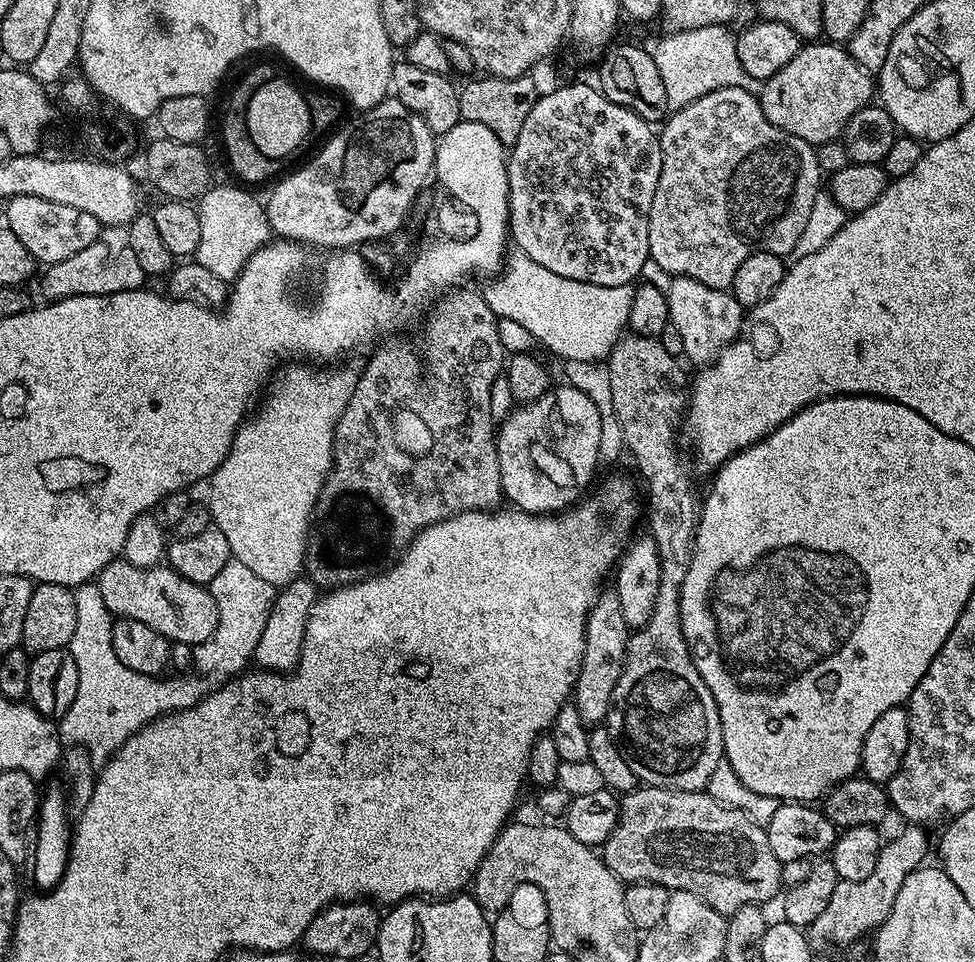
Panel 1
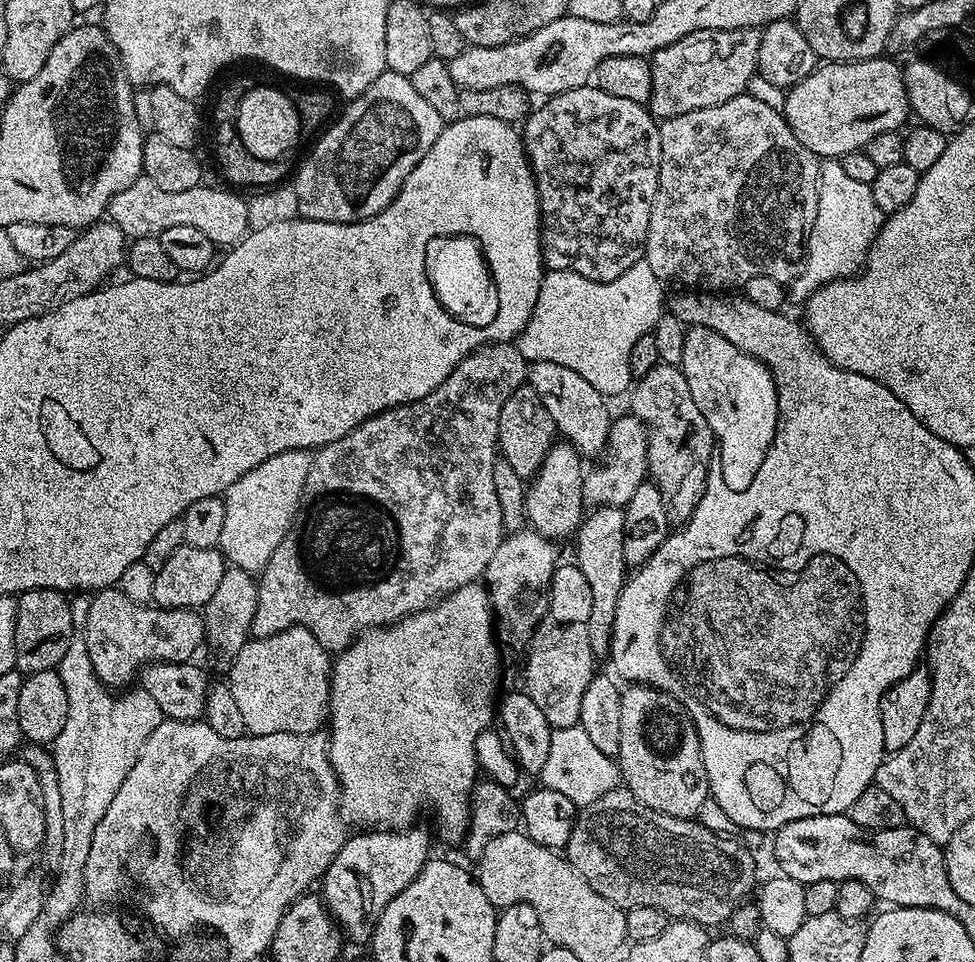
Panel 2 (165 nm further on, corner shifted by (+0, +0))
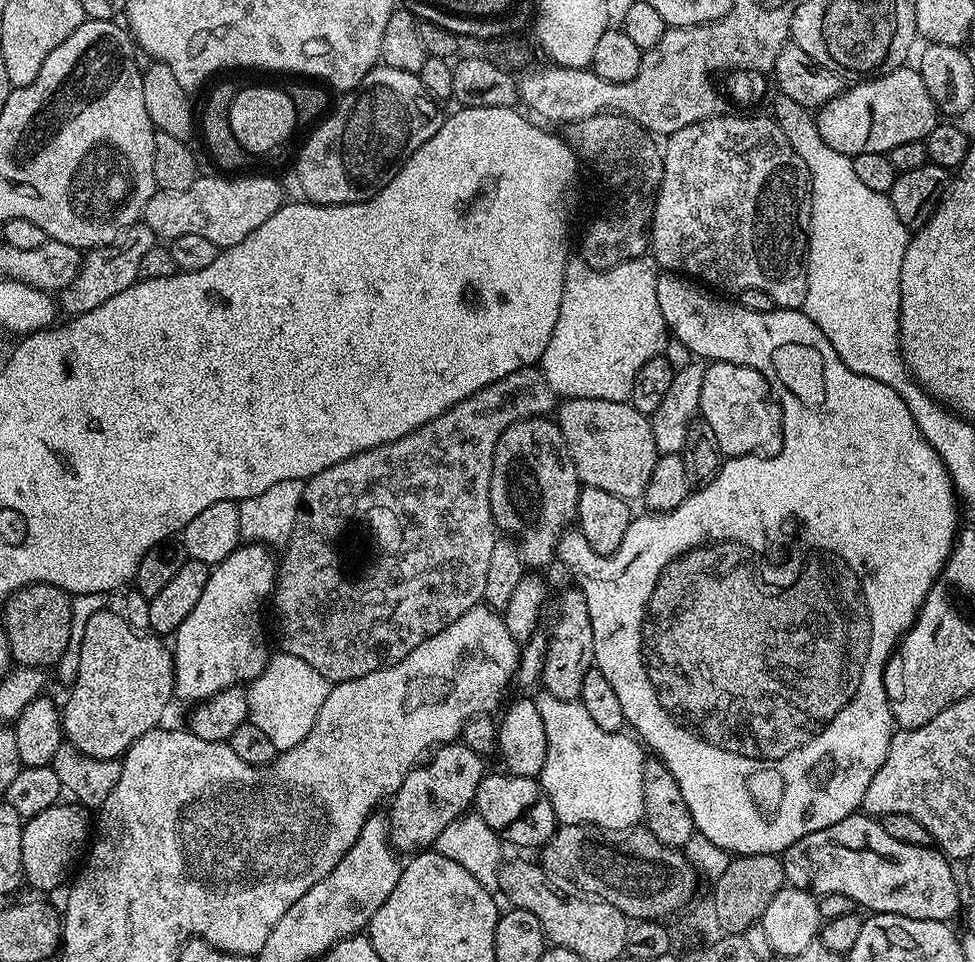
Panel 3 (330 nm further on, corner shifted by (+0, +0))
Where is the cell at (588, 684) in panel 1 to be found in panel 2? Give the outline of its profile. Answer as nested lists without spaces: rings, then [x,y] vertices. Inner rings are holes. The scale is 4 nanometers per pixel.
[[[600,506],[593,512],[596,513],[585,524],[583,521],[575,533],[576,557],[574,557],[574,563],[582,570],[583,577],[590,585],[593,598],[589,622],[590,646],[593,647],[595,655],[602,658],[602,656],[607,657],[610,652],[612,627],[618,610],[620,589],[626,583],[626,565],[622,554],[625,534],[624,509],[620,506]]]

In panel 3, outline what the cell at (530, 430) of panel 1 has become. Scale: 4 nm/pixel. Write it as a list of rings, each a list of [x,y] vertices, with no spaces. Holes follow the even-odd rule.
[[[661,274],[658,278],[658,310],[662,310],[662,318],[666,322],[669,333],[675,340],[682,342],[682,346],[690,349],[693,357],[704,362],[725,360],[731,364],[746,366],[750,370],[758,370],[758,374],[762,374],[766,378],[772,395],[775,396],[776,403],[780,406],[780,419],[784,421],[784,441],[780,452],[777,456],[763,458],[741,456],[725,459],[721,463],[716,477],[709,484],[697,487],[678,507],[672,508],[668,512],[644,514],[648,516],[637,515],[633,518],[626,534],[622,534],[622,546],[618,546],[618,550],[614,550],[614,554],[599,556],[597,552],[590,550],[590,542],[586,542],[586,538],[576,526],[569,527],[568,531],[562,534],[556,547],[556,554],[559,563],[564,563],[568,567],[569,574],[576,579],[573,580],[575,587],[579,588],[581,594],[585,596],[590,626],[593,627],[594,634],[594,666],[602,674],[606,674],[606,682],[610,682],[610,686],[614,686],[614,694],[618,694],[618,703],[622,706],[625,725],[629,729],[636,728],[632,729],[635,735],[649,749],[652,747],[656,751],[653,753],[663,760],[664,765],[670,770],[670,774],[674,774],[674,782],[678,782],[678,790],[682,790],[682,798],[690,810],[690,818],[694,822],[696,832],[705,835],[714,846],[720,847],[721,850],[733,857],[753,856],[754,854],[774,856],[782,854],[790,846],[794,846],[794,842],[798,842],[798,838],[806,838],[806,834],[814,834],[814,830],[826,830],[826,826],[834,826],[834,822],[842,822],[842,818],[861,811],[870,781],[873,780],[874,774],[878,774],[878,766],[882,766],[882,762],[886,762],[886,750],[890,746],[894,731],[892,711],[886,698],[884,667],[888,665],[888,657],[892,655],[908,627],[916,620],[922,602],[926,598],[926,594],[930,592],[930,586],[934,586],[938,574],[948,561],[948,555],[952,552],[952,545],[956,543],[958,497],[956,489],[952,486],[952,475],[949,474],[948,467],[944,465],[942,458],[938,458],[934,446],[930,446],[930,442],[926,442],[922,430],[918,430],[918,426],[914,426],[914,418],[910,415],[910,410],[906,410],[906,402],[902,402],[902,398],[894,390],[890,390],[890,386],[886,386],[886,382],[874,382],[874,378],[870,378],[866,374],[854,374],[854,370],[850,370],[850,366],[846,366],[846,362],[842,362],[842,358],[838,358],[838,354],[834,350],[834,346],[830,346],[826,334],[822,334],[822,330],[818,330],[818,326],[814,326],[814,322],[810,322],[810,318],[803,310],[777,307],[773,312],[746,310],[746,306],[742,306],[735,299],[721,298],[719,295],[705,290],[699,283],[679,274]]]

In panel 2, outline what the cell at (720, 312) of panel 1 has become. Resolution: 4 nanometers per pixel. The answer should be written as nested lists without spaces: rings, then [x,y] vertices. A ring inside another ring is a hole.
[[[697,326],[688,328],[686,350],[682,350],[682,362],[678,367],[684,373],[686,386],[690,386],[690,394],[694,397],[698,410],[702,410],[702,418],[706,418],[718,445],[718,466],[722,470],[722,478],[734,491],[746,490],[746,486],[754,482],[758,470],[762,470],[762,462],[776,434],[778,398],[772,372],[760,360],[738,350],[734,342],[722,338],[722,334]]]

